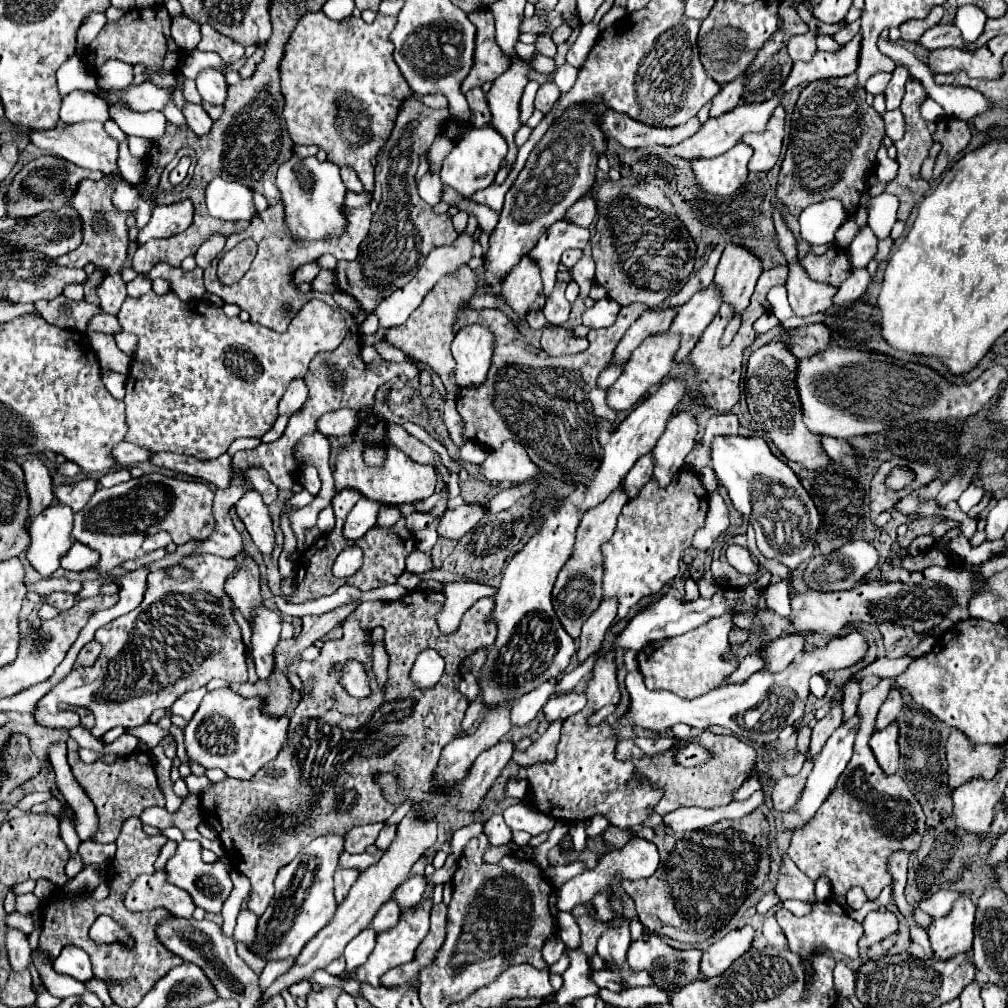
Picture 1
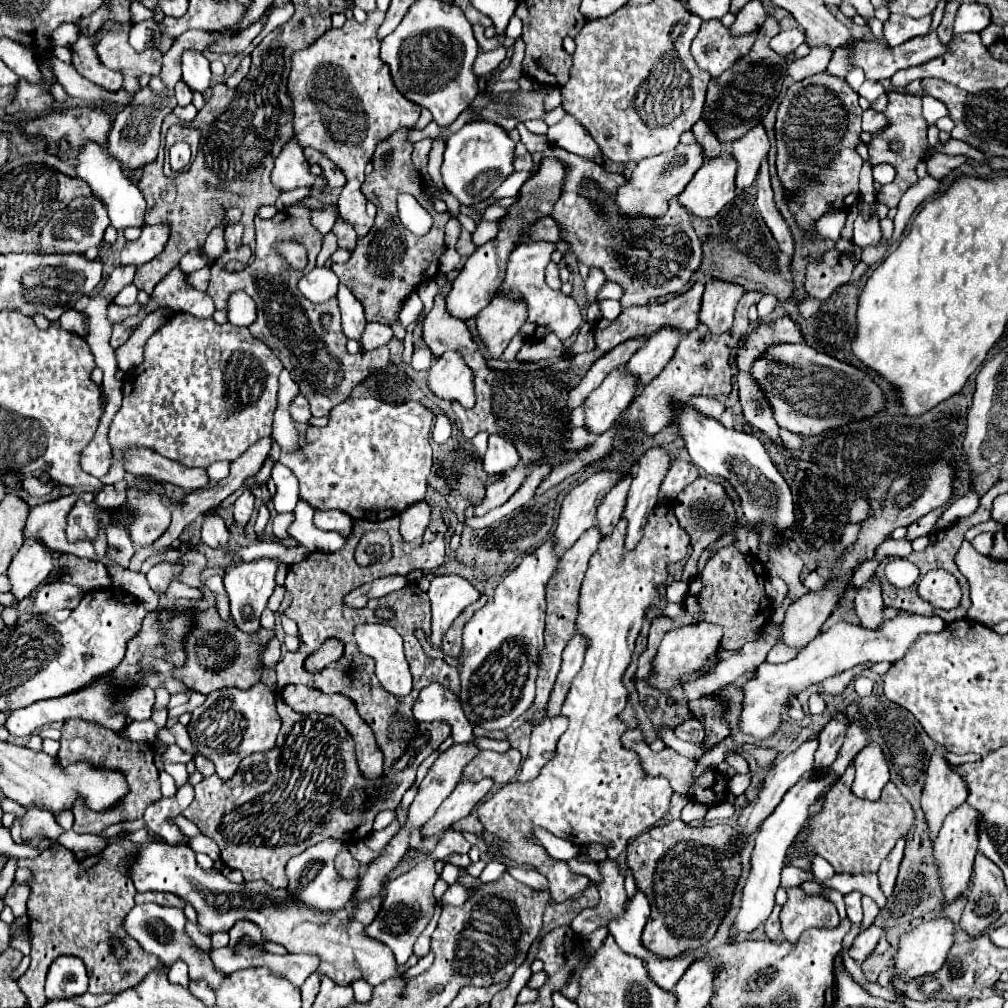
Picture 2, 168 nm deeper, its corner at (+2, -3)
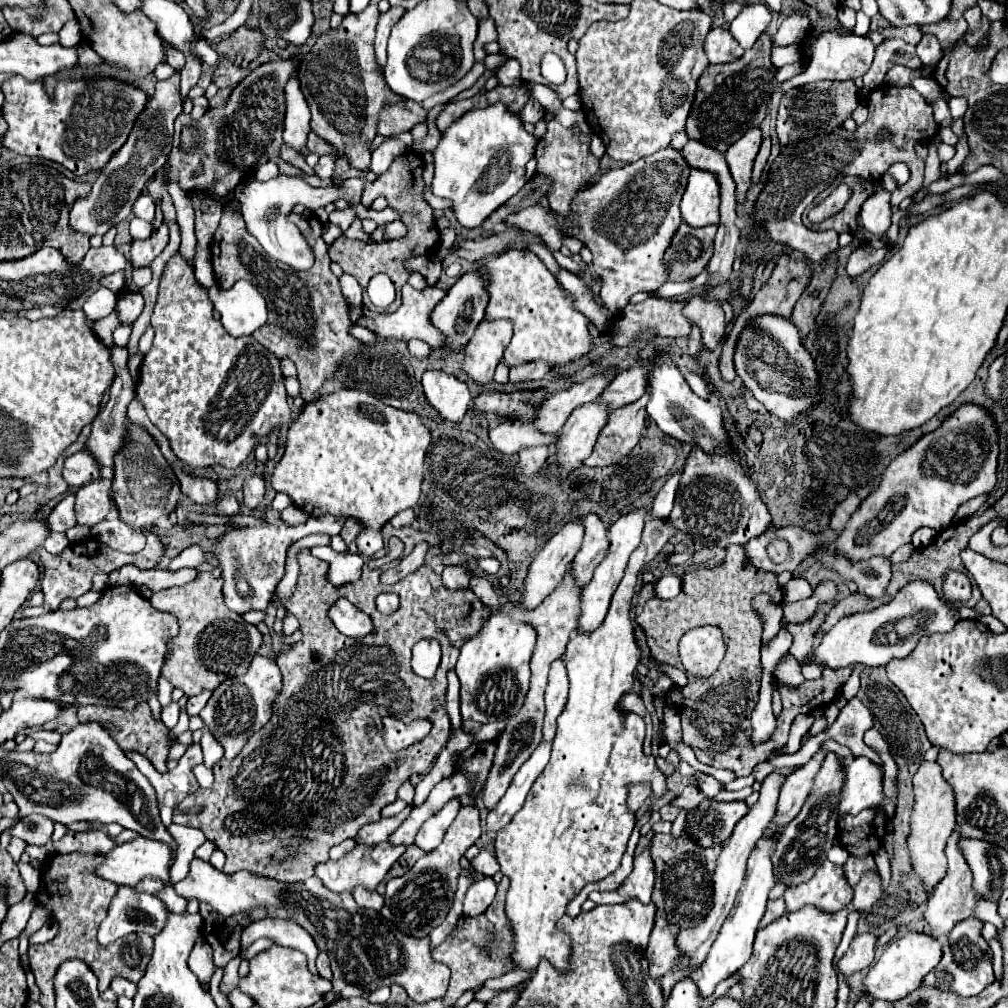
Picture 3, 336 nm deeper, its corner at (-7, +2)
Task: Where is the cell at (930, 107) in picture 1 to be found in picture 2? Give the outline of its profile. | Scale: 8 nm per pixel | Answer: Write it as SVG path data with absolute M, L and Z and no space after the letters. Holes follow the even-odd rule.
M926 97L924 103L922 103L922 115L924 115L924 119L930 125L934 125L940 117L946 117L948 115L948 107L942 101L934 99L934 97Z

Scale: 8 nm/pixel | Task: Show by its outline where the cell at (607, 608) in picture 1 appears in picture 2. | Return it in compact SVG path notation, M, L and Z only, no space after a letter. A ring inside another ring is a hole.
M576 635L568 641L566 649L562 651L562 665L556 677L556 683L552 687L550 699L548 699L548 707L546 707L546 717L556 717L560 715L560 707L566 699L566 691L570 687L570 679L574 679L574 675L578 673L578 667L582 665L582 655L586 653L586 643L582 643L582 639L578 639Z

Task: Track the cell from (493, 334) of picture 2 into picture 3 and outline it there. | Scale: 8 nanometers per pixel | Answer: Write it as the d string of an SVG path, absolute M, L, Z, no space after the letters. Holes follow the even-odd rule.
M483 320L477 326L477 330L467 346L463 370L475 382L489 384L493 380L493 372L507 348L507 342L511 342L511 322Z

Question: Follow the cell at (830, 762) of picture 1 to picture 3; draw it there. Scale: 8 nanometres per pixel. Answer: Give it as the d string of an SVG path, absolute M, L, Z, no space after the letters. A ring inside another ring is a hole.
M783 828L773 834L773 836L763 836L755 850L751 852L749 856L749 862L747 862L747 874L745 874L745 882L737 894L737 900L735 900L735 906L731 910L731 914L727 916L707 960L703 962L701 966L701 978L695 980L695 984L699 986L699 992L703 998L707 998L715 986L719 982L723 982L725 978L729 978L733 972L737 972L745 962L747 958L751 958L751 952L753 952L753 940L755 940L755 932L759 928L759 922L761 918L765 916L765 910L767 910L767 902L769 902L769 892L771 888L777 884L775 882L775 870L773 870L773 862L771 862L771 854L775 852L775 846L777 846L777 838L779 834L783 832Z

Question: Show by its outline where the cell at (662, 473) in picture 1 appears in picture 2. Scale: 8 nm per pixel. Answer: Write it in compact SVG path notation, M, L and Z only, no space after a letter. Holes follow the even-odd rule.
M662 447L648 449L640 457L636 471L634 471L632 487L626 497L624 513L622 513L622 517L628 521L626 539L624 539L624 553L632 551L640 543L642 529L646 525L650 511L656 507L658 487L660 487L662 479L666 477L668 467L670 467L670 459Z

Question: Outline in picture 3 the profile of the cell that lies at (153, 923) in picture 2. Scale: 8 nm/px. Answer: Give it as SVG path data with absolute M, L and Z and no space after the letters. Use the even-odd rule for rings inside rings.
M119 886L117 896L109 906L107 918L99 928L99 942L111 944L133 932L145 932L149 936L159 934L167 924L167 906L157 896L139 894L133 888Z

